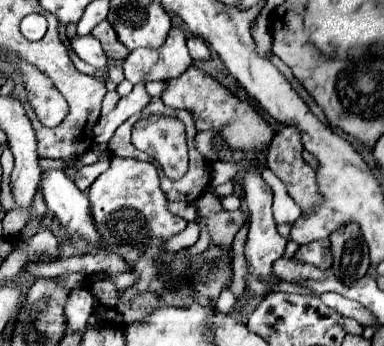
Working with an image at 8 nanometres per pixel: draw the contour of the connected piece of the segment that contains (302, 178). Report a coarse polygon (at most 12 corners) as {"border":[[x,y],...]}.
{"border":[[296,127],[278,131],[266,167],[312,213],[320,205],[316,173],[302,159]]}

